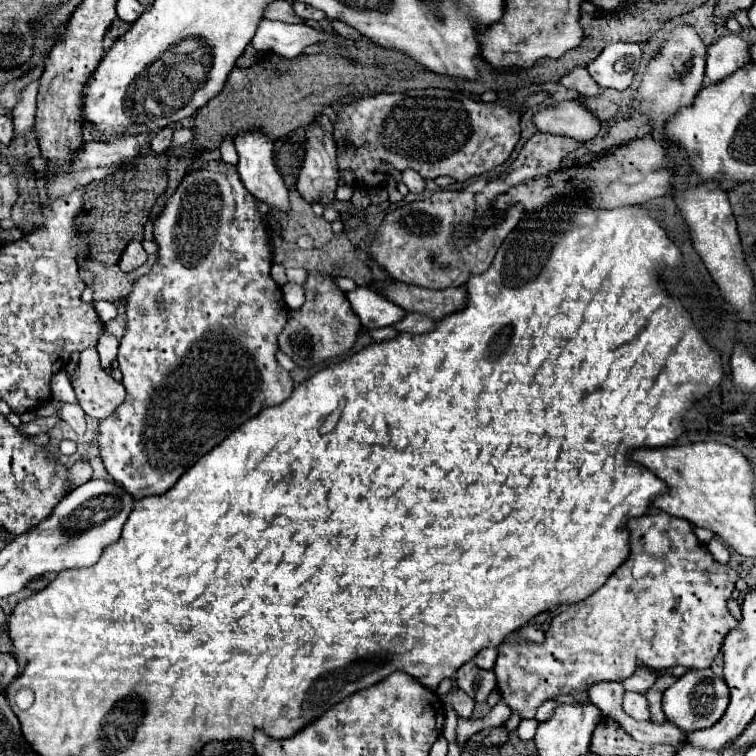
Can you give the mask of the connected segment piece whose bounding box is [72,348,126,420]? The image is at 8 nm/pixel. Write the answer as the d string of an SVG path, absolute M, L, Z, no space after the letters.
M88 348L80 354L80 366L72 386L80 406L96 420L108 418L126 396L122 382L114 380L100 368L96 348Z

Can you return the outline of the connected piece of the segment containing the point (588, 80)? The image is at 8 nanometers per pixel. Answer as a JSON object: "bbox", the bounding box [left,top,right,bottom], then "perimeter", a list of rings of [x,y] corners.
{"bbox":[560,68,602,96],"perimeter":[[[574,68],[572,74],[566,74],[562,80],[560,80],[562,86],[566,88],[572,88],[576,90],[578,94],[582,96],[596,96],[602,88],[592,80],[592,76],[588,74],[586,68]]]}

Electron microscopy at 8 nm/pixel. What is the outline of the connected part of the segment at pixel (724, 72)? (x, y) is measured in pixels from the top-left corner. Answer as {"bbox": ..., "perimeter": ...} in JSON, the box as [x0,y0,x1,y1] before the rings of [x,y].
{"bbox":[706,34,750,84],"perimeter":[[[736,34],[722,36],[708,48],[706,60],[706,84],[722,82],[750,62],[750,44]]]}

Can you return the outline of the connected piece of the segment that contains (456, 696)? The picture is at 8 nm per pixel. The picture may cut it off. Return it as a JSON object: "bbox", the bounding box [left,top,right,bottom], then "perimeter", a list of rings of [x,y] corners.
{"bbox":[444,690,474,718],"perimeter":[[[462,690],[458,692],[450,692],[444,696],[444,702],[450,702],[458,714],[458,718],[470,718],[472,710],[474,710],[474,700],[468,698],[468,694],[464,694]]]}

